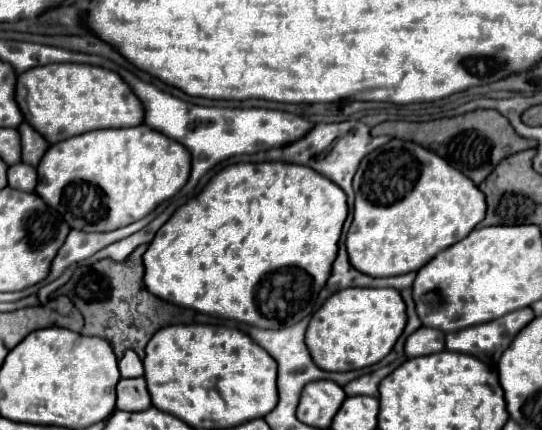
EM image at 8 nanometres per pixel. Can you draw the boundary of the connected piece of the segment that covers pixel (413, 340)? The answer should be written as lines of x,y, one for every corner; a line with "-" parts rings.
422,326
414,334
408,336
404,350
406,350
408,358
428,356
428,354
442,352
444,350
444,332

